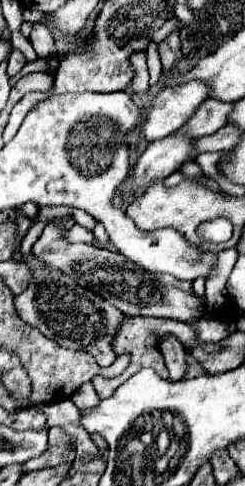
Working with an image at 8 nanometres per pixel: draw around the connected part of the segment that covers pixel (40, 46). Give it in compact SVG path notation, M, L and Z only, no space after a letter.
M38 22L34 24L34 30L30 34L30 42L32 42L38 58L42 58L42 60L48 62L52 56L58 56L58 50L56 50L56 44L54 44L54 34Z

